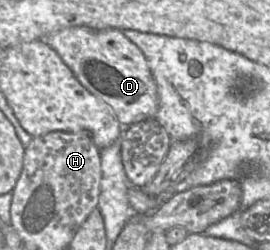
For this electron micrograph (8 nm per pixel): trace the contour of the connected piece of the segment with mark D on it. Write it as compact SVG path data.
M76 26L56 31L40 40L44 40L58 53L88 91L110 106L122 126L133 125L146 119L154 119L159 107L155 79L141 49L129 40L120 29L94 30L85 26Z

